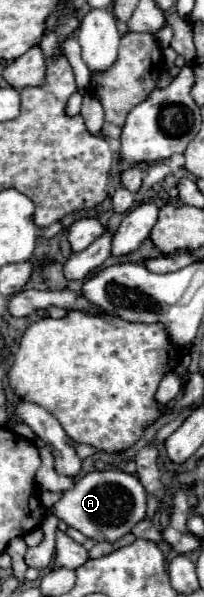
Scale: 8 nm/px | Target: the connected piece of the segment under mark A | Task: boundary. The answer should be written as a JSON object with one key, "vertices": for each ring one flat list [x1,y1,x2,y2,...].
{"vertices":[[121,470,85,474,69,490,63,490,61,498,51,506,59,520,97,542,115,542,131,532,131,528,145,518,145,508,145,488,139,478]]}

